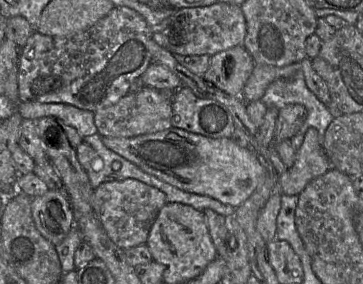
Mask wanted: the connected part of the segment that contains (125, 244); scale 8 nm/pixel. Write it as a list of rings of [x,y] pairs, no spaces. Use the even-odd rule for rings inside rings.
[[[125,179],[121,181],[105,182],[99,185],[94,189],[92,205],[100,224],[107,232],[110,239],[118,247],[127,250],[135,246],[146,245],[154,222],[160,210],[167,203],[167,197],[161,190],[136,179]]]

